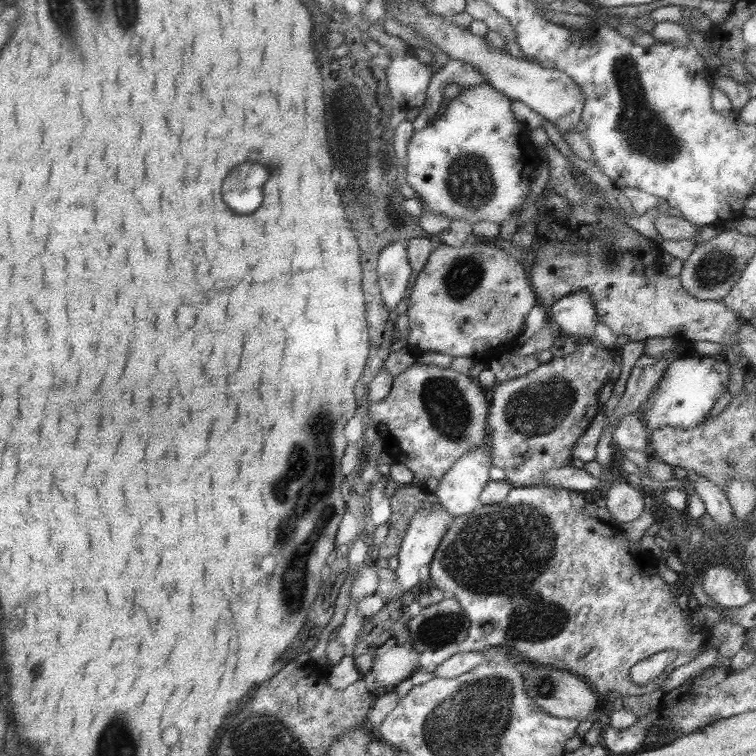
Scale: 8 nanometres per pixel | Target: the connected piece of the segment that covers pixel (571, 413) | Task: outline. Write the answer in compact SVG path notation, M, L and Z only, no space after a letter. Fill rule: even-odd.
M579 338L575 351L552 358L523 376L494 385L486 418L487 444L492 466L503 470L507 483L513 487L539 485L545 471L562 467L571 461L573 445L599 411L601 404L597 401L597 392L609 378L616 361L613 351L608 352L608 349L600 347L592 339Z

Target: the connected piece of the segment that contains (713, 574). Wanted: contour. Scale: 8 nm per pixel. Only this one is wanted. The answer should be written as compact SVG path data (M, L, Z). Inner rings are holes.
M725 564L705 568L705 572L702 572L701 589L717 606L726 610L741 608L754 598L745 580Z

